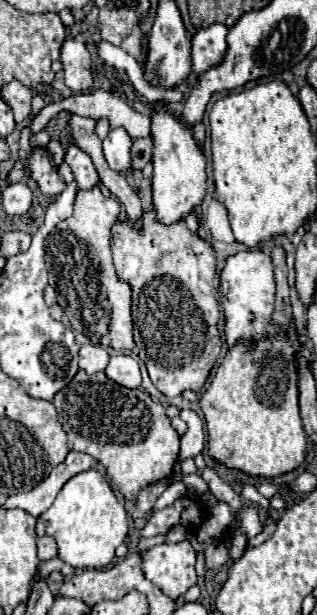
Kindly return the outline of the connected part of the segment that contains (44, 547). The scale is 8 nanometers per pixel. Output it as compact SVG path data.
M44 535L38 539L38 557L44 559L54 559L58 555L56 551L56 541L50 535Z

